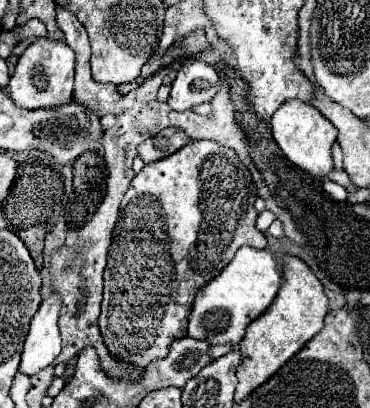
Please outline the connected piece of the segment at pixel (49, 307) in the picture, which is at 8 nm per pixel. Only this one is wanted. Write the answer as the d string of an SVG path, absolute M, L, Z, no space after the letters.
M49 294L37 314L31 320L31 328L21 352L19 370L25 376L33 376L47 368L61 352L61 336L59 336L59 296Z

